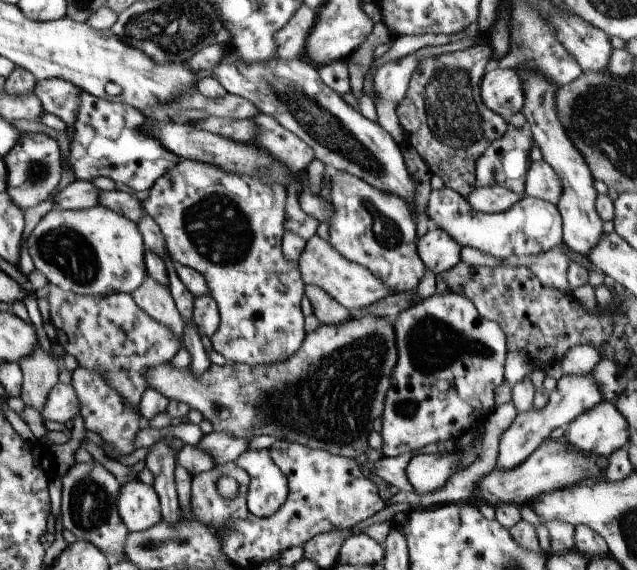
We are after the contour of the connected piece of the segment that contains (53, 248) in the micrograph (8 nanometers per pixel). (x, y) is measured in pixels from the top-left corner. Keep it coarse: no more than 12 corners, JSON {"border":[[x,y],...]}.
{"border":[[98,205],[51,210],[36,270],[76,294],[138,290],[137,223]]}

